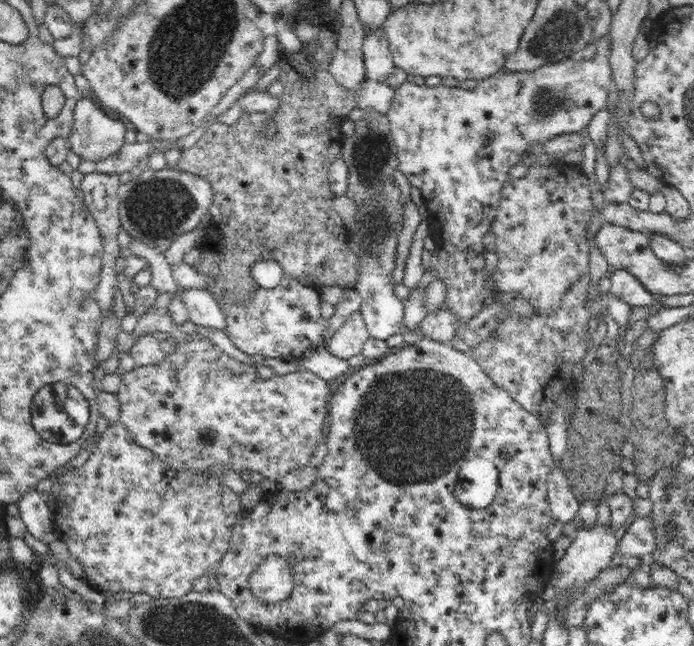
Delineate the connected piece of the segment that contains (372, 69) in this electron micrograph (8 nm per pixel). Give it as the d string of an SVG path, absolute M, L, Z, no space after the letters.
M383 28L372 30L370 34L365 35L363 42L363 60L365 63L366 77L370 77L382 84L384 84L386 78L390 78L395 63L393 62L393 56L391 55L390 46Z

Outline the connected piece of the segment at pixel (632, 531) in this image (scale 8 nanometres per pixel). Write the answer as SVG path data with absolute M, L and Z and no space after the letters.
M638 516L637 519L635 519L631 526L627 529L625 536L618 542L619 544L617 546L617 551L620 551L622 555L638 558L646 558L646 556L651 556L652 552L654 552L655 535L653 524L649 522L648 516Z

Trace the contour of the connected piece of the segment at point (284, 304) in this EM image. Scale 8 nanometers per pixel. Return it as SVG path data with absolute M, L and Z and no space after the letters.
M284 276L276 288L270 290L259 287L256 292L252 292L253 302L250 305L234 305L234 300L224 298L225 304L220 305L226 317L226 330L236 348L248 355L261 354L266 358L300 358L308 348L322 348L326 346L326 330L328 330L328 320L322 318L321 293L319 288Z

